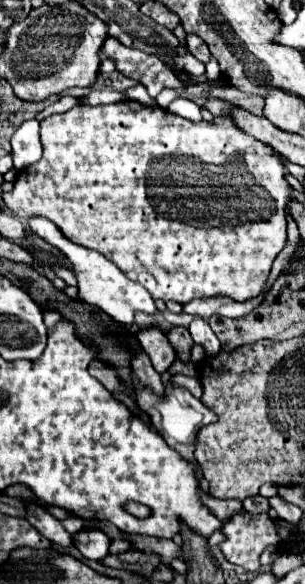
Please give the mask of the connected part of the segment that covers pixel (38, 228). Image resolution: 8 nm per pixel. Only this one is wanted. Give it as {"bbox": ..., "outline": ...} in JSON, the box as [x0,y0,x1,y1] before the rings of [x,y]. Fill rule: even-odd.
{"bbox":[28,216,156,324],"outline":[[[30,216],[28,218],[28,228],[32,233],[40,236],[40,238],[46,240],[48,244],[52,244],[54,248],[58,248],[66,258],[68,262],[72,264],[72,270],[74,270],[74,276],[78,280],[78,292],[80,292],[80,300],[88,302],[88,304],[96,304],[98,308],[102,308],[106,314],[110,314],[116,322],[122,322],[122,324],[130,324],[134,320],[134,310],[140,310],[140,312],[156,312],[156,306],[154,306],[154,300],[152,296],[146,292],[144,286],[128,280],[120,268],[116,268],[112,262],[108,262],[100,252],[96,250],[90,250],[90,248],[84,248],[84,246],[78,246],[78,244],[72,244],[56,224],[52,224],[50,220],[44,220],[44,216]]]}

